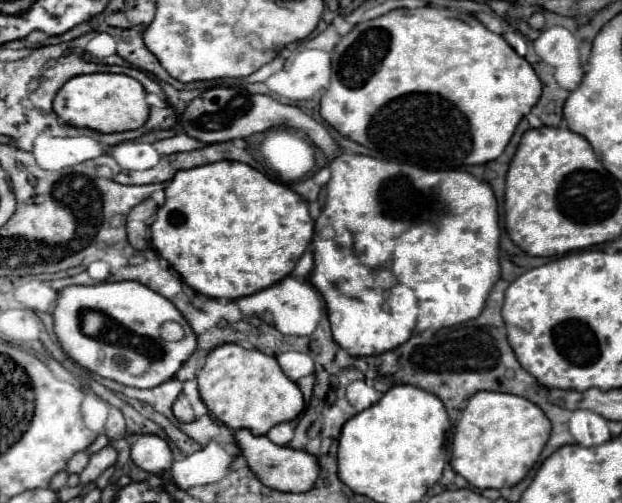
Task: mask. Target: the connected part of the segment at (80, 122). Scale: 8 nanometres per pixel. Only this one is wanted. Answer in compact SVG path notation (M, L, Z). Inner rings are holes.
M84 74L70 78L54 98L54 112L70 126L90 128L102 134L140 128L148 118L146 90L124 74Z

